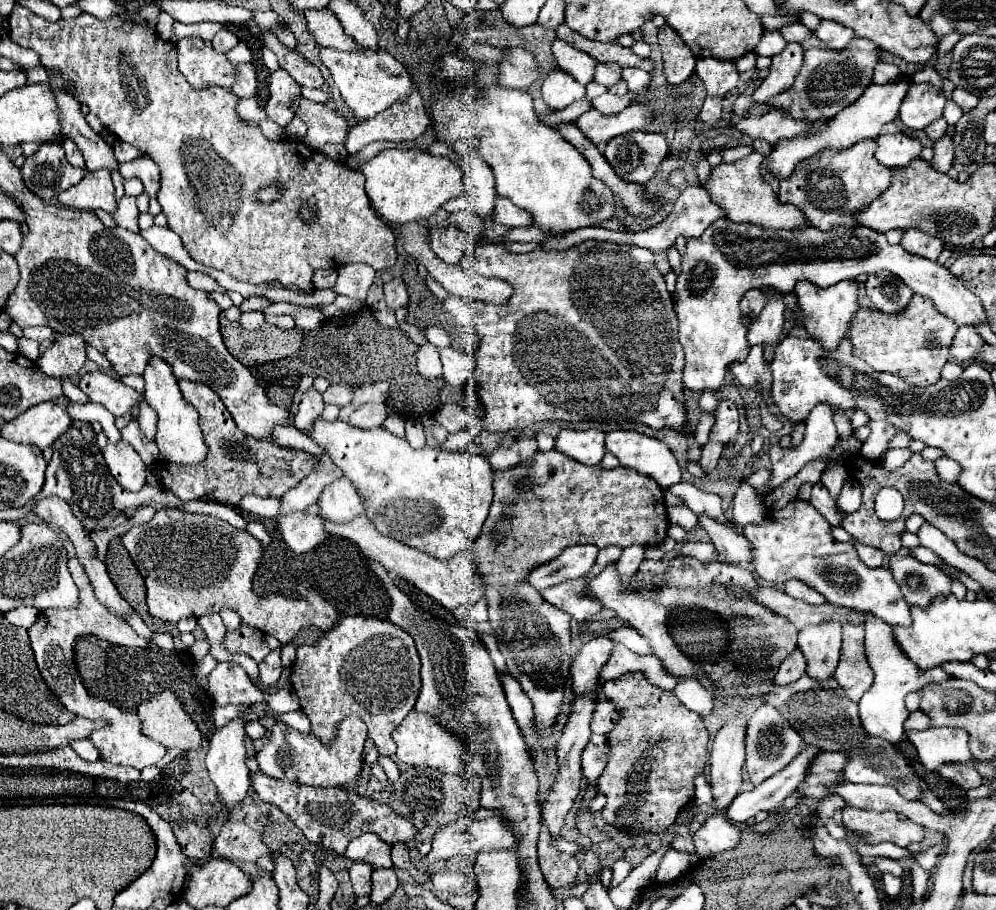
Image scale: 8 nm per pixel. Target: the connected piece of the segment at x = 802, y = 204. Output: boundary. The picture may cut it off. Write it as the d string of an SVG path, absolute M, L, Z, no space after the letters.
M864 140L854 144L850 150L834 152L824 150L796 166L794 174L780 180L778 200L782 204L796 206L808 226L830 230L834 226L854 226L854 214L866 210L874 198L878 198L890 186L890 168L880 166L874 158L876 142Z

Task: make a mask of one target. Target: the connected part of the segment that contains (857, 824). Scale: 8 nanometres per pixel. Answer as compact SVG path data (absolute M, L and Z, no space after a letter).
M846 806L842 810L842 824L844 828L868 836L870 844L892 842L896 846L906 848L912 842L922 842L924 828L910 820L900 820L898 814L886 810L884 812L870 812L858 810L854 806Z

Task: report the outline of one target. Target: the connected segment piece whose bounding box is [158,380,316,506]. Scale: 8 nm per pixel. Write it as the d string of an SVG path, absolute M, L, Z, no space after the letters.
M178 380L180 392L188 402L196 406L200 412L200 422L204 430L204 442L208 446L208 456L198 462L198 466L174 466L170 462L158 462L158 472L162 476L162 484L166 490L174 492L174 496L182 500L202 500L212 498L226 506L238 506L242 496L256 494L262 498L280 498L290 488L294 488L304 476L310 474L316 456L306 452L290 452L282 450L282 446L254 440L238 430L230 412L210 390L210 386L202 386L202 382L186 382Z

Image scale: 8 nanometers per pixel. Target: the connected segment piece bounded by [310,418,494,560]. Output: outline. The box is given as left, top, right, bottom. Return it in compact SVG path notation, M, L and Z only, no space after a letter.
M316 420L312 436L326 448L338 468L366 500L366 514L376 528L438 560L464 552L480 534L492 504L494 472L484 456L444 452L436 448L414 450L406 440L384 428L360 430L344 420Z

